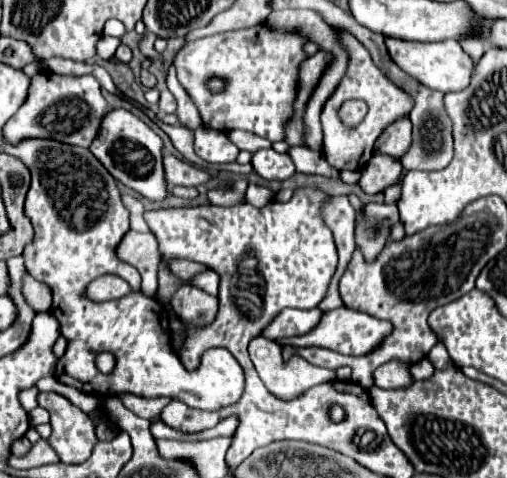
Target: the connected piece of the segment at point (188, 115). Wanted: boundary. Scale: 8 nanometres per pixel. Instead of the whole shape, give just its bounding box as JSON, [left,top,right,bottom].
[167,65,203,129]

